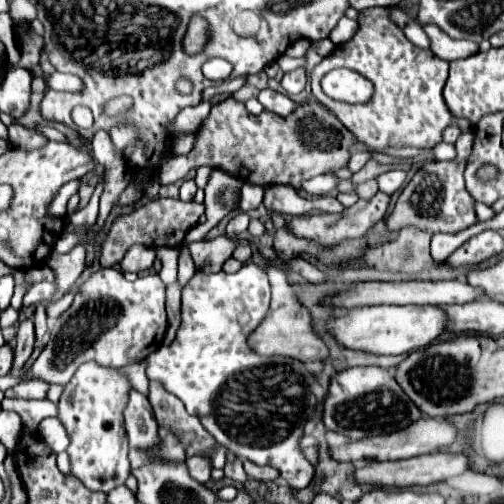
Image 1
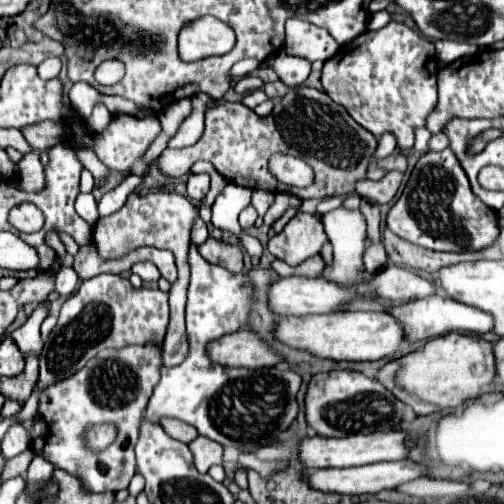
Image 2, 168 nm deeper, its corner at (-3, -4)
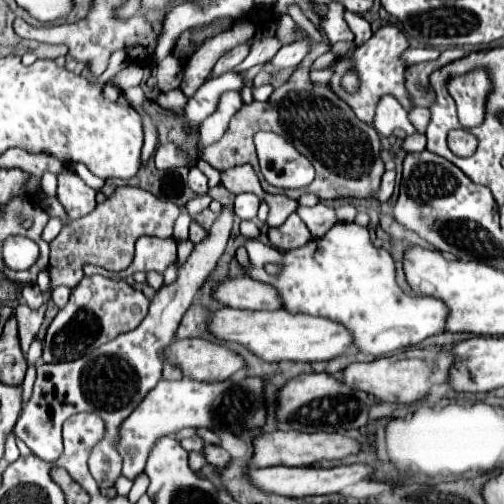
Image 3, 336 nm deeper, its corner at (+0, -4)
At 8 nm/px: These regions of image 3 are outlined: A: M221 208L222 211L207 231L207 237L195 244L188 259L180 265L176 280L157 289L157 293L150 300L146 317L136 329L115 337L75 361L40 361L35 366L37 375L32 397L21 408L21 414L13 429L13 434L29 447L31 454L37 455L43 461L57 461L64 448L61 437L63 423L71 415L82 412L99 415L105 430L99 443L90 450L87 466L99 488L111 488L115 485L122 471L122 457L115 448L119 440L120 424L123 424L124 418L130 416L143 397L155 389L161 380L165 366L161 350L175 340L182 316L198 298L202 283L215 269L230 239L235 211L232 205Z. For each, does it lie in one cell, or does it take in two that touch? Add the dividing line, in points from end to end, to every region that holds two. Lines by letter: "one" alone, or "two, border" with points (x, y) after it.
A: one

